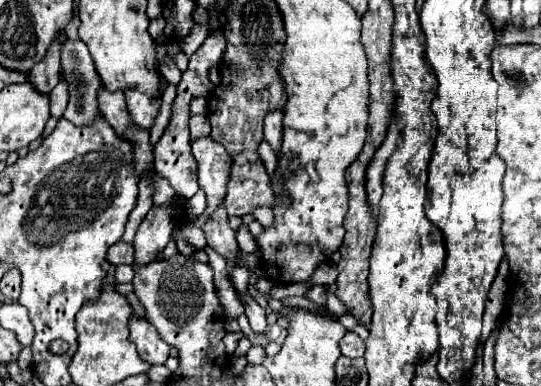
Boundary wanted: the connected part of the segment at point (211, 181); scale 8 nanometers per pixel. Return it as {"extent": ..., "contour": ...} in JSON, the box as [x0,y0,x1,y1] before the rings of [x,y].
{"extent":[191,136,231,228],"contour":[[[209,136],[191,140],[191,150],[199,164],[199,186],[205,190],[207,202],[209,202],[209,208],[205,210],[205,214],[197,218],[197,226],[203,228],[207,222],[207,214],[213,212],[227,194],[231,156],[225,152],[221,144],[217,144]]]}

